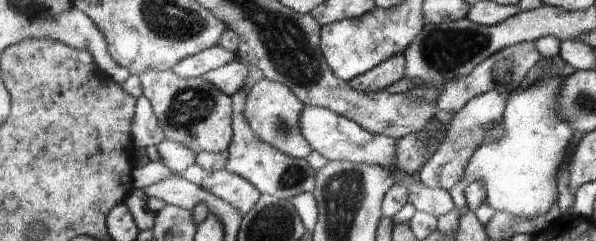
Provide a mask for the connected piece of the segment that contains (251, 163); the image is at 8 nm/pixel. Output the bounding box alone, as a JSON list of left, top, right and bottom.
[225,61,317,201]

